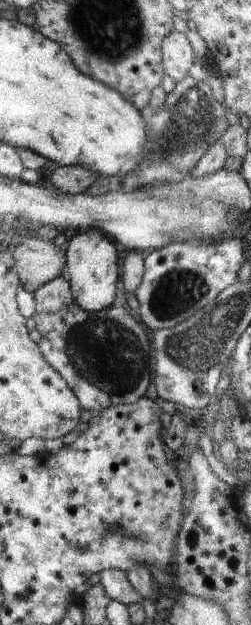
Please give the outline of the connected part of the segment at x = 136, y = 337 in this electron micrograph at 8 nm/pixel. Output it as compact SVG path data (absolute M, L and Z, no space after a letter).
M66 272L42 286L35 295L38 310L34 319L42 336L38 346L48 362L81 398L81 404L86 410L95 414L118 405L136 404L146 396L148 387L152 380L155 380L155 347L151 331L135 312L124 305L114 305L106 310L94 312L82 308Z

